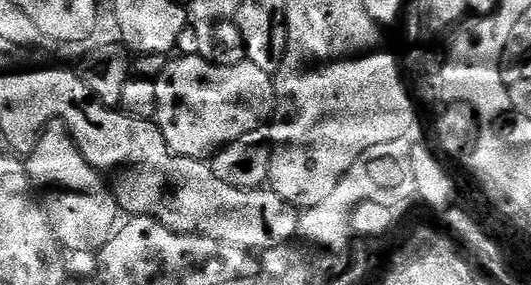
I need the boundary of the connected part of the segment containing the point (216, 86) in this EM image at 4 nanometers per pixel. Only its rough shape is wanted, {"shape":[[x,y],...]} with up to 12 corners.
{"shape":[[171,58],[154,84],[174,155],[205,160],[276,110],[247,62]]}

